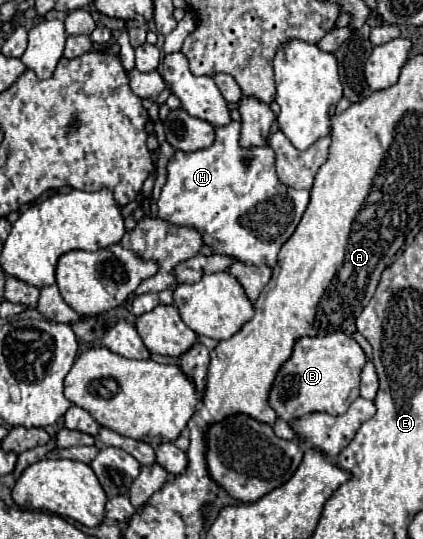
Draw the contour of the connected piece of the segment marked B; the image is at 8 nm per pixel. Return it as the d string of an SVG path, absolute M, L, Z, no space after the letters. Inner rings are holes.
M333 332L321 338L299 338L291 358L277 374L269 404L285 422L309 412L327 412L339 416L359 396L359 374L365 362L367 356L363 348L345 332Z

